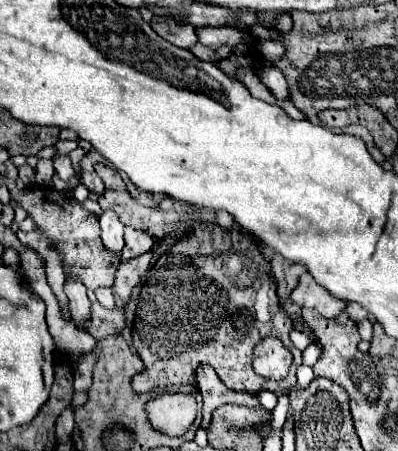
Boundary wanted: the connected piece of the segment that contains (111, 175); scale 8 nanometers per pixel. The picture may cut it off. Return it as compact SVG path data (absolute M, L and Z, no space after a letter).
M96 164L96 170L98 170L98 176L104 180L106 190L112 190L112 182L120 182L120 186L126 186L116 170L112 170L112 168L104 166L104 164Z

